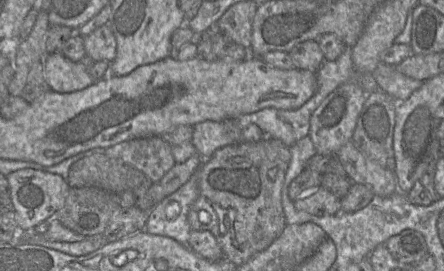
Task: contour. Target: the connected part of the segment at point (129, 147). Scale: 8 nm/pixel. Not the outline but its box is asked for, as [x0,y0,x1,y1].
[104,136,176,183]

